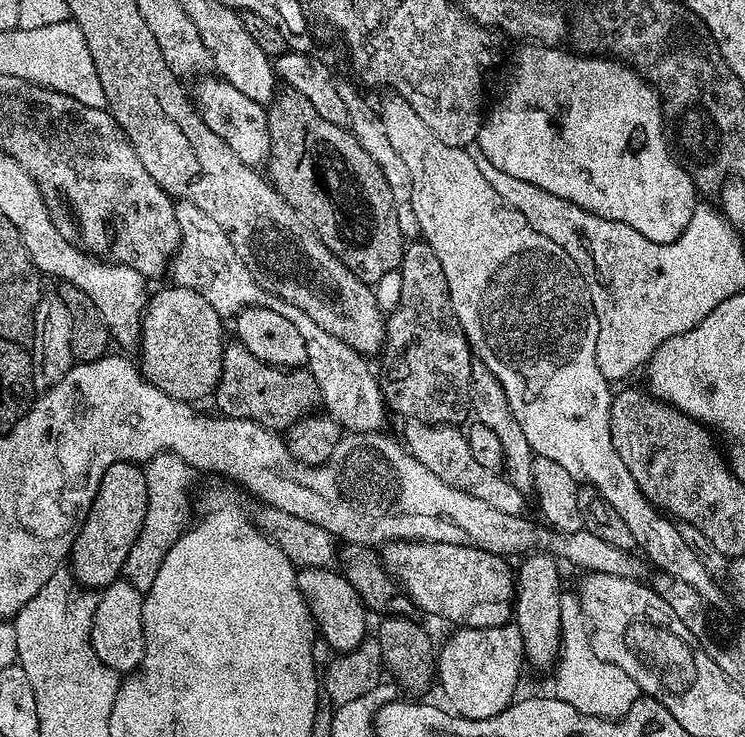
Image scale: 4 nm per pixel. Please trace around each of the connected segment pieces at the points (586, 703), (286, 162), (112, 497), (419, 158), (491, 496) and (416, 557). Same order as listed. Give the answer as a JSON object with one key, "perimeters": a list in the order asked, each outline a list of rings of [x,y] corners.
{"perimeters":[[[[564,594],[560,598],[560,655],[556,657],[555,672],[554,695],[562,702],[570,702],[574,710],[582,710],[582,714],[590,714],[594,718],[619,721],[642,694],[626,670],[618,670],[618,666],[608,664],[594,654],[588,638],[588,623],[584,620],[580,598],[576,594]]],[[[284,90],[277,95],[267,109],[270,130],[270,150],[266,161],[267,179],[272,181],[278,194],[294,206],[294,210],[315,232],[316,237],[330,249],[360,280],[375,285],[382,274],[399,269],[406,238],[398,230],[398,214],[394,214],[394,198],[390,194],[390,182],[382,174],[378,162],[358,146],[347,127],[326,122],[302,94]]],[[[123,460],[102,474],[98,494],[90,506],[90,514],[72,547],[70,571],[77,584],[89,590],[103,590],[124,571],[126,554],[142,530],[146,518],[146,474],[139,464]]],[[[388,94],[388,97],[381,104],[378,104],[378,111],[382,118],[382,126],[394,146],[394,150],[398,150],[402,162],[406,162],[407,168],[410,169],[414,218],[418,218],[423,243],[432,247],[434,254],[438,254],[438,262],[442,262],[442,274],[446,274],[446,286],[450,290],[450,302],[454,306],[454,314],[462,326],[464,336],[468,339],[468,347],[472,349],[475,359],[479,363],[485,364],[490,370],[490,374],[494,374],[494,378],[502,386],[502,390],[506,394],[506,402],[510,404],[510,410],[514,412],[514,418],[518,422],[518,426],[522,426],[522,434],[526,434],[526,442],[530,442],[533,453],[542,458],[550,458],[553,462],[558,462],[558,466],[563,466],[581,485],[598,490],[598,494],[602,494],[602,498],[606,498],[606,502],[610,502],[610,506],[614,506],[614,510],[622,517],[622,522],[626,522],[630,534],[634,534],[636,548],[639,549],[645,561],[653,569],[678,578],[678,582],[694,584],[697,589],[704,590],[704,587],[708,584],[710,572],[700,553],[690,547],[686,542],[686,538],[682,538],[679,527],[667,515],[662,514],[656,505],[651,504],[642,494],[642,490],[638,490],[638,482],[634,482],[630,470],[626,470],[622,458],[618,458],[618,450],[614,450],[614,442],[610,438],[610,406],[612,405],[614,392],[613,389],[608,389],[611,388],[610,382],[604,377],[602,370],[598,370],[598,362],[596,361],[598,318],[594,314],[592,299],[588,297],[588,289],[584,286],[580,271],[576,269],[576,263],[568,257],[566,250],[562,250],[562,246],[550,242],[550,238],[546,238],[546,234],[538,234],[538,230],[531,228],[526,222],[526,218],[522,218],[522,214],[515,212],[496,193],[494,186],[490,186],[490,182],[486,182],[486,178],[482,178],[482,170],[478,170],[478,166],[474,166],[474,158],[470,158],[467,150],[446,146],[446,142],[434,138],[430,126],[426,126],[426,122],[422,122],[422,118],[418,118],[414,106],[410,106],[410,102],[406,102],[406,98]]],[[[413,420],[405,425],[402,443],[408,455],[422,462],[430,474],[438,474],[442,482],[487,502],[489,506],[494,506],[494,510],[502,510],[502,514],[519,516],[525,511],[525,493],[518,491],[503,475],[486,470],[486,466],[479,464],[474,454],[470,454],[467,435],[459,427],[451,424],[426,424],[423,420]]],[[[389,540],[382,548],[382,559],[384,568],[387,570],[392,579],[403,588],[404,593],[416,603],[417,609],[421,613],[429,612],[432,616],[441,616],[444,620],[453,620],[453,625],[463,626],[465,628],[495,628],[498,624],[503,624],[510,616],[510,601],[514,596],[514,572],[510,567],[509,561],[503,556],[495,556],[492,552],[478,550],[474,546],[458,546],[450,542],[426,542],[425,540]]]]}

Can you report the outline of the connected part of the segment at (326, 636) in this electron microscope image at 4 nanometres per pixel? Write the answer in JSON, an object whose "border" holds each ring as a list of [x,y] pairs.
{"border":[[[332,568],[299,569],[296,581],[298,590],[312,615],[312,622],[316,625],[319,639],[323,643],[325,640],[333,648],[331,650],[333,653],[353,652],[369,635],[368,619],[370,619],[354,586],[350,586],[350,582],[346,582],[346,578]]]}

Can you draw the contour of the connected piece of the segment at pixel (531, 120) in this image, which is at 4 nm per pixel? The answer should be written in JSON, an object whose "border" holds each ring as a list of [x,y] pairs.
{"border":[[[528,44],[520,52],[516,60],[516,73],[512,76],[512,85],[508,93],[496,104],[492,113],[483,117],[478,137],[478,147],[498,170],[510,174],[514,178],[522,178],[522,182],[534,182],[534,186],[542,186],[542,190],[550,190],[550,194],[558,194],[558,198],[566,198],[574,202],[574,206],[582,206],[590,214],[598,214],[598,218],[610,218],[614,222],[622,222],[630,226],[630,230],[638,230],[642,238],[650,238],[650,242],[665,244],[674,242],[686,230],[692,217],[692,209],[698,203],[698,189],[689,178],[688,172],[680,165],[670,151],[670,140],[666,135],[664,114],[660,106],[660,96],[648,81],[643,80],[636,71],[625,66],[621,61],[603,56],[585,56],[575,51],[557,46],[547,48],[545,44]]]}

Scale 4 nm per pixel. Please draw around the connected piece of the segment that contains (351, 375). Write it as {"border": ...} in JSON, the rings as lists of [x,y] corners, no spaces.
{"border":[[[180,202],[175,207],[180,242],[170,261],[170,276],[172,272],[173,278],[176,279],[173,281],[181,288],[189,288],[202,294],[202,298],[206,298],[206,302],[210,302],[210,306],[214,306],[214,310],[222,318],[235,318],[242,308],[249,306],[274,310],[274,314],[282,314],[282,318],[290,318],[290,323],[298,329],[298,334],[302,334],[302,342],[306,342],[306,358],[308,359],[306,367],[311,370],[314,382],[318,382],[323,407],[328,407],[325,408],[327,415],[331,416],[341,429],[349,432],[381,431],[385,427],[383,424],[386,405],[384,395],[380,393],[377,373],[374,374],[368,369],[369,361],[350,346],[346,346],[346,342],[334,338],[334,334],[326,334],[326,330],[322,330],[322,326],[318,326],[318,322],[314,322],[305,311],[298,310],[298,306],[292,306],[290,302],[274,295],[273,292],[266,291],[261,284],[257,284],[254,274],[246,270],[246,262],[238,258],[226,230],[222,230],[222,226],[218,226],[218,222],[212,221],[207,214],[202,214],[198,206]]]}

